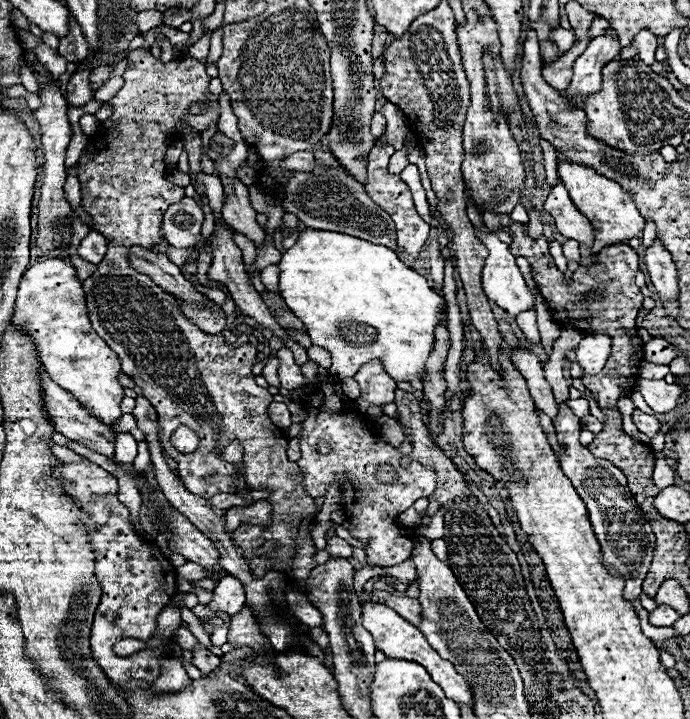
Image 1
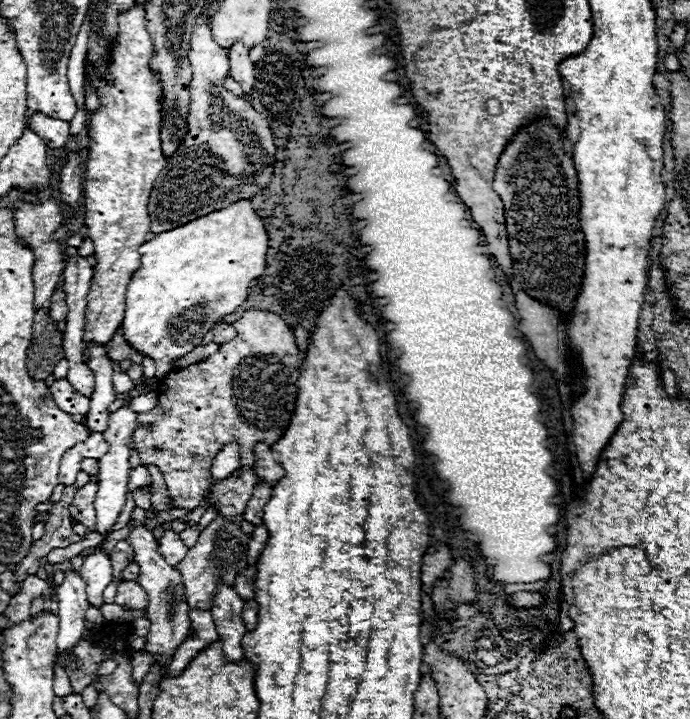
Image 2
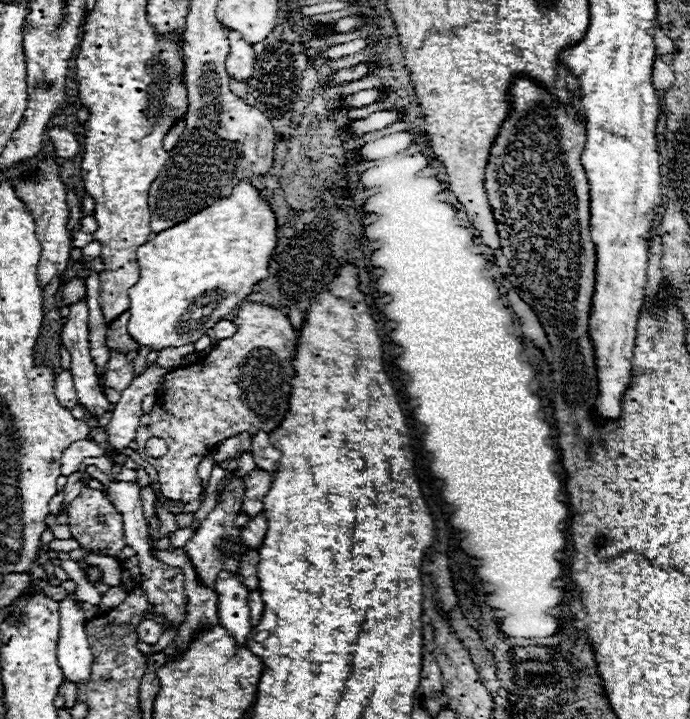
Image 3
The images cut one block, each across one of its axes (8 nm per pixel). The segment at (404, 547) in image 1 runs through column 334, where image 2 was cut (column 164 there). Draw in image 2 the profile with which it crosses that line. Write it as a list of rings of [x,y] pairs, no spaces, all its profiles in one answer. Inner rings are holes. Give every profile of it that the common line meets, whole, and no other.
[[[246,310],[244,316],[232,326],[238,332],[236,338],[220,344],[220,350],[216,354],[212,354],[204,362],[190,364],[164,376],[164,380],[160,382],[156,408],[146,414],[138,414],[138,428],[132,434],[132,448],[138,450],[142,464],[154,464],[162,472],[174,508],[196,510],[204,502],[206,508],[218,506],[218,514],[226,520],[242,522],[246,504],[252,498],[258,480],[254,470],[254,446],[256,442],[266,442],[268,446],[276,444],[290,426],[298,398],[296,382],[300,378],[298,372],[302,366],[302,352],[294,342],[292,330],[278,314]],[[228,442],[238,444],[242,470],[234,478],[214,482],[210,474],[212,460]]]

